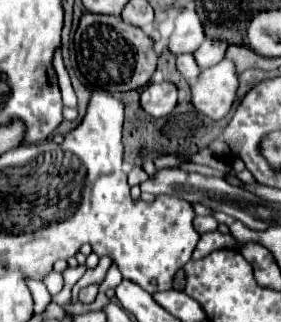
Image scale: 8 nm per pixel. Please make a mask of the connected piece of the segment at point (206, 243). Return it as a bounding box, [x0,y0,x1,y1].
[192,230,237,259]

